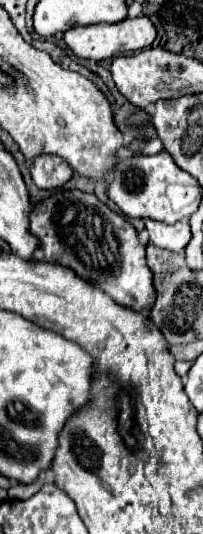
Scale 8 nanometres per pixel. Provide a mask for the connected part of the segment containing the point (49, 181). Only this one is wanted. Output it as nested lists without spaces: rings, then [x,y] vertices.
[[[39,155],[31,163],[31,177],[39,189],[59,189],[67,181],[71,181],[73,171],[55,155]]]

